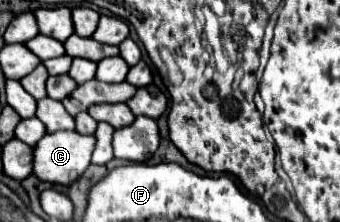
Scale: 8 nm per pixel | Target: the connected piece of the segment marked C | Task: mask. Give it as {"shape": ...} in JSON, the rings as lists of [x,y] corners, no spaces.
{"shape":[[[54,132],[54,134],[46,134],[36,144],[36,148],[34,148],[34,174],[40,180],[44,180],[44,182],[70,186],[92,164],[94,146],[96,146],[96,138],[94,136],[82,136],[78,132]]]}

